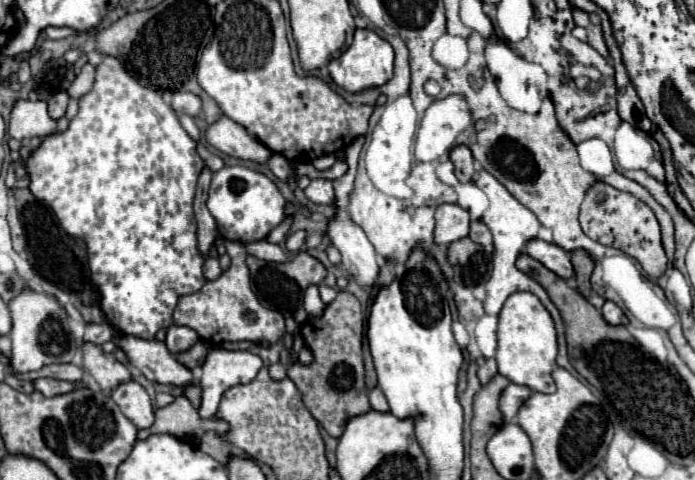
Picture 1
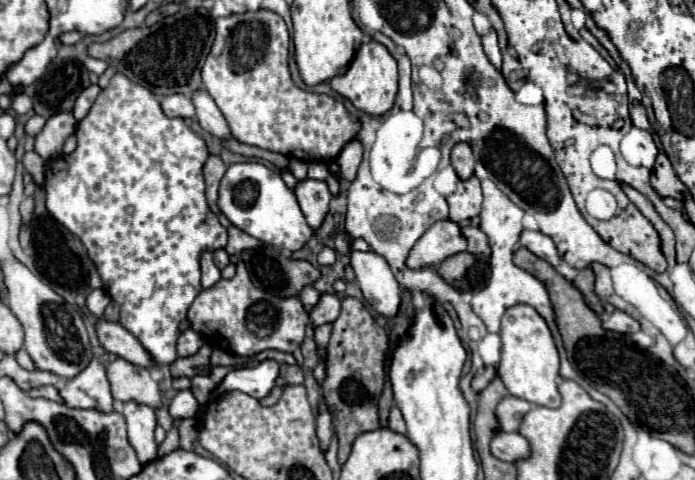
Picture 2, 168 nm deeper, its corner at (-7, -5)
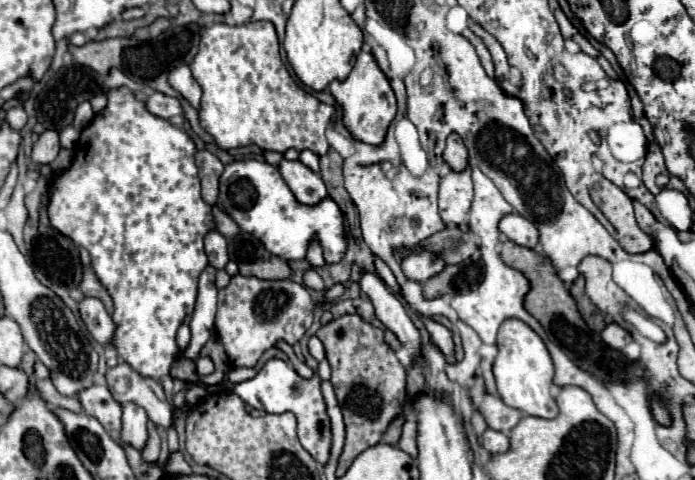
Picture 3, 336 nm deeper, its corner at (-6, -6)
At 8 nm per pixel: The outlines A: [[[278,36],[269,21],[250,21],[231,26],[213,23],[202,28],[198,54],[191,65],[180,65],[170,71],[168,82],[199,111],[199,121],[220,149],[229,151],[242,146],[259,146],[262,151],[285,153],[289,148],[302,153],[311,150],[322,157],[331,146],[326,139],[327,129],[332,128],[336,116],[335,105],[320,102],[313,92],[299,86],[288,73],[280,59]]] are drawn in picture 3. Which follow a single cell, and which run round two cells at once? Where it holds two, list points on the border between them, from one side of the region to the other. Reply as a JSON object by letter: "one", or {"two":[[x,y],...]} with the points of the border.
{"A":{"two":[[190,66],[193,78],[201,88],[200,110]]}}

